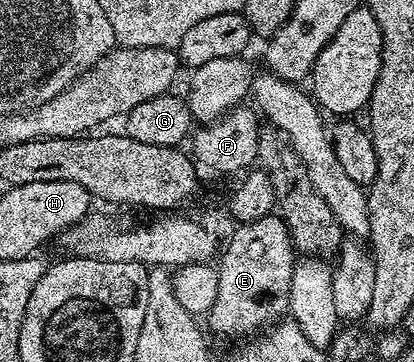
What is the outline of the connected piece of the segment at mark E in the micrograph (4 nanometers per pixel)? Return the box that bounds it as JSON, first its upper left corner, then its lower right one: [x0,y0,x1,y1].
[207,213,295,336]

